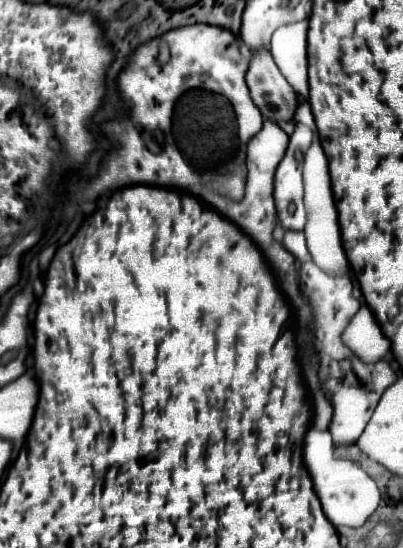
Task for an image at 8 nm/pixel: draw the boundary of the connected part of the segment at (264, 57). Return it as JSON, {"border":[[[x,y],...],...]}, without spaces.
{"border":[[[255,49],[251,53],[247,85],[261,113],[265,117],[275,119],[277,125],[287,135],[291,135],[295,127],[291,125],[291,121],[297,109],[297,95],[293,87],[287,83],[287,79],[281,75],[269,49]]]}

